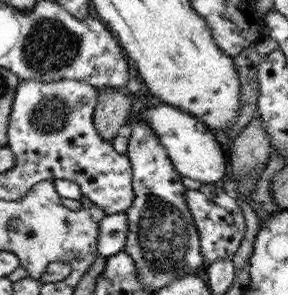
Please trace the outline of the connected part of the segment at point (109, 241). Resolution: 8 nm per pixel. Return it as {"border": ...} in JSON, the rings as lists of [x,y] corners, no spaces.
{"border":[[[126,212],[108,214],[98,224],[100,224],[98,253],[107,258],[124,251],[126,239],[128,239],[128,218],[126,218]]]}

